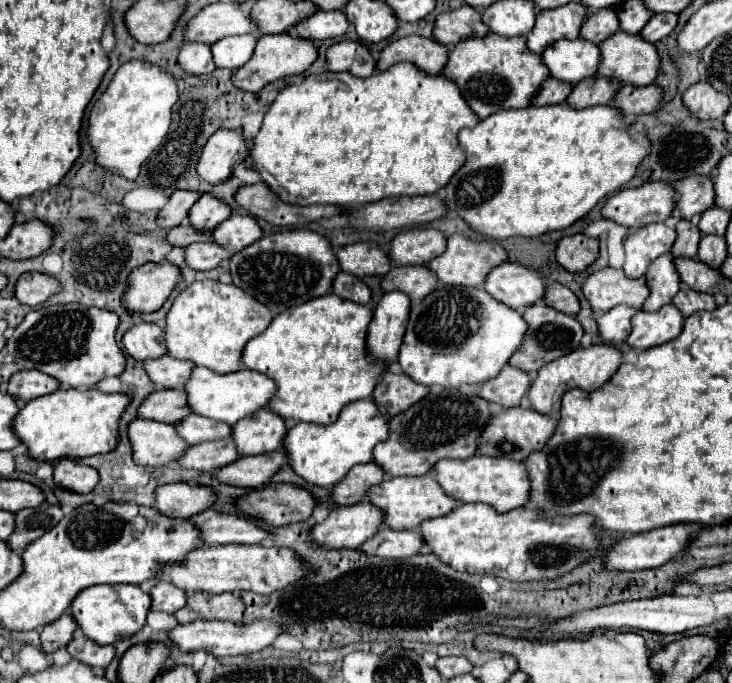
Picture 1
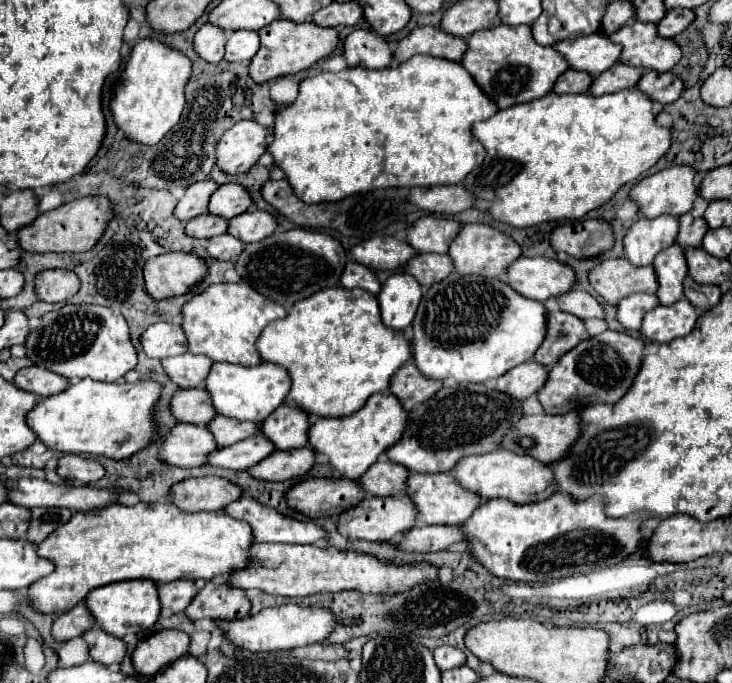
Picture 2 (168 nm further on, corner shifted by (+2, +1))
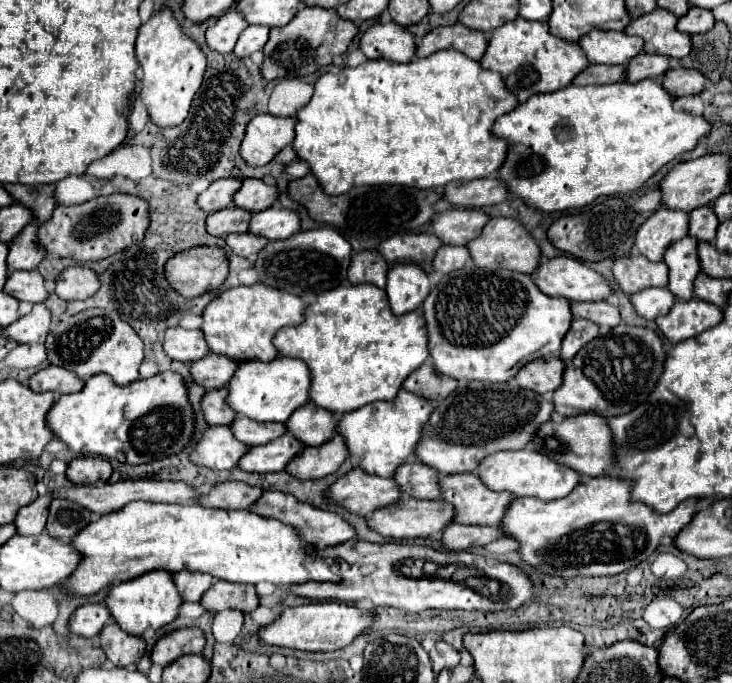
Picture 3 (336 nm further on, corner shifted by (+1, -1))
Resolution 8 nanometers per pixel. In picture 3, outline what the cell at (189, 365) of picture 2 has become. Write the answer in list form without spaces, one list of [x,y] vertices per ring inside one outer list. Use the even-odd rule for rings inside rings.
[[[208,354],[200,360],[190,362],[190,378],[206,390],[222,388],[228,384],[236,366],[238,364],[234,364],[234,360],[226,360],[226,356]]]

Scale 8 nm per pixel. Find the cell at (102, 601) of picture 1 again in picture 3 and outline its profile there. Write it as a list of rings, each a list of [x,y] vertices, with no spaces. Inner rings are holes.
[[[148,572],[146,576],[140,576],[138,580],[130,580],[126,584],[116,584],[114,588],[108,588],[104,604],[124,632],[140,636],[148,628],[158,630],[170,624],[178,616],[178,606],[182,604],[182,600],[168,572]]]

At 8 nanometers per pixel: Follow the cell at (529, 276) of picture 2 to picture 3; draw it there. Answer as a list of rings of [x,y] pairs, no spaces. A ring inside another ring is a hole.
[[[568,256],[542,260],[536,272],[532,274],[532,280],[540,292],[546,292],[546,296],[560,296],[566,300],[604,300],[612,294],[612,288],[600,274],[596,274],[592,268]]]

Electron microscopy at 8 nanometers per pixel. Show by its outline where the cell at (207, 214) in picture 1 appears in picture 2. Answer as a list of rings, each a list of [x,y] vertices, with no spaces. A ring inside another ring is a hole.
[[[223,184],[211,196],[209,212],[231,220],[233,216],[239,216],[241,212],[249,210],[251,206],[253,206],[253,198],[251,198],[249,190],[245,190],[245,186],[241,186],[241,184]]]

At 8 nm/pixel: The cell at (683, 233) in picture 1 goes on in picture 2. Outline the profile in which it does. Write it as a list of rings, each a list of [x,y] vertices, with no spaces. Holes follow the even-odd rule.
[[[689,212],[679,216],[679,236],[677,236],[677,244],[681,244],[683,248],[689,246],[701,246],[701,238],[705,236],[705,232],[709,230],[707,222],[703,218],[693,218]]]

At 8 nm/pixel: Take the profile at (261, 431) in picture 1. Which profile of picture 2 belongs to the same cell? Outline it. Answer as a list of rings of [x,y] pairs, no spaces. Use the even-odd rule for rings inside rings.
[[[293,404],[279,406],[263,424],[261,432],[273,440],[277,450],[303,448],[309,438],[305,438],[305,430],[309,428],[309,414]]]

